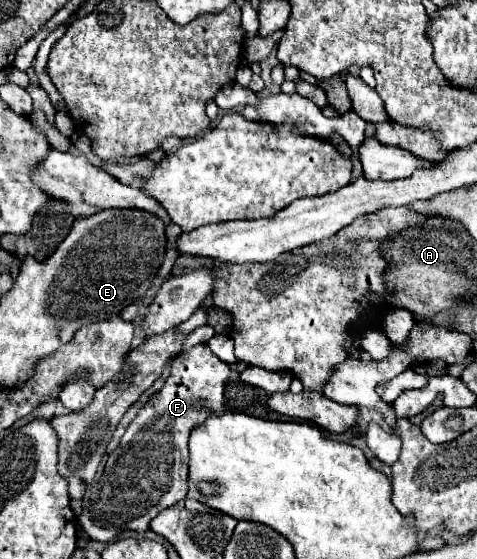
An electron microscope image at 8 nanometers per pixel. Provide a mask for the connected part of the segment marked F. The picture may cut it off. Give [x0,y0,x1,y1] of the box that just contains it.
[80,343,230,543]

